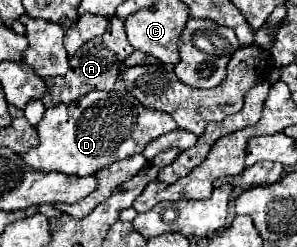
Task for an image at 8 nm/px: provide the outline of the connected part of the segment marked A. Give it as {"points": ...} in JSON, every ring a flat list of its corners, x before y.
{"points":[[110,18,110,24,106,28,106,32,98,38,92,38,90,42,86,42,74,56,70,56,70,68,64,76,52,76,46,78,46,94,42,96,42,102,46,108,56,106,60,102,70,104,74,100,78,100,80,96,86,96,92,90,114,90,114,82,118,80,118,72,124,64,124,60,134,52,134,48,130,48,130,42,126,40,126,32,124,32,124,24,120,18]]}

